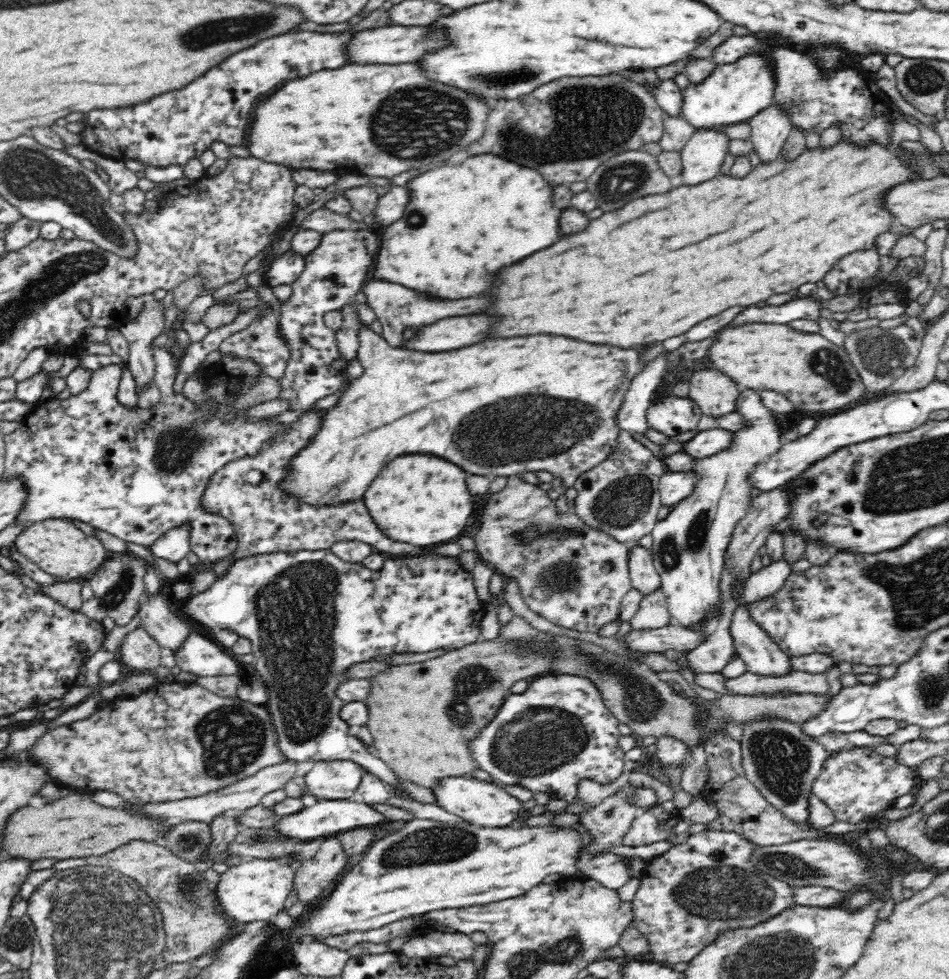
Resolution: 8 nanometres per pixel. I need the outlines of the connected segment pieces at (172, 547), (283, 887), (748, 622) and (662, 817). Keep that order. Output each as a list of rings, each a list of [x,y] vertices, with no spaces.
[[[184,522],[184,524],[174,527],[162,534],[150,547],[156,558],[166,558],[166,560],[177,563],[191,550],[192,526],[189,525],[189,522]]]
[[[246,859],[220,874],[215,894],[226,919],[236,926],[261,920],[268,922],[285,908],[284,902],[294,890],[294,878],[295,868],[276,859]]]
[[[747,604],[732,615],[731,633],[735,650],[745,663],[745,670],[756,676],[786,678],[793,670],[790,657],[752,620]]]
[[[656,804],[643,810],[632,821],[629,831],[623,836],[621,844],[626,846],[642,846],[660,842],[670,837],[674,824],[680,822],[678,808],[667,812],[661,805]]]

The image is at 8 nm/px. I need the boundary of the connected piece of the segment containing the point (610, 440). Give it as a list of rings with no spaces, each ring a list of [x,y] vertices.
[[[358,318],[358,340],[357,359],[364,368],[362,376],[352,381],[349,388],[344,392],[342,400],[328,411],[320,432],[316,434],[314,441],[304,447],[292,460],[292,470],[283,482],[283,488],[289,494],[295,494],[297,498],[312,506],[320,506],[320,504],[330,506],[330,504],[336,504],[336,502],[342,502],[342,500],[360,498],[368,490],[370,482],[378,476],[378,472],[392,458],[402,456],[402,454],[422,452],[422,454],[436,454],[436,456],[448,458],[450,462],[456,462],[458,466],[462,466],[466,472],[480,474],[480,476],[509,477],[512,475],[520,476],[526,472],[546,471],[554,478],[561,479],[562,493],[555,500],[555,505],[560,512],[570,511],[572,509],[568,507],[566,491],[575,485],[580,474],[604,462],[606,456],[616,448],[618,436],[621,434],[619,427],[616,425],[616,416],[624,401],[624,394],[628,392],[632,378],[643,370],[640,366],[640,360],[638,360],[640,352],[634,350],[634,348],[620,350],[620,348],[614,348],[614,346],[592,346],[588,342],[578,342],[578,340],[572,340],[572,338],[556,338],[556,336],[548,336],[548,334],[524,336],[524,338],[484,340],[480,344],[466,346],[466,348],[460,348],[460,350],[428,354],[428,352],[414,352],[414,350],[404,350],[404,348],[390,348],[388,341],[382,334],[374,332],[370,324],[363,323]]]

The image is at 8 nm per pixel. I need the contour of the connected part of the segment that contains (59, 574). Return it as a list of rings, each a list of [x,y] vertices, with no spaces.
[[[56,518],[27,526],[14,544],[16,549],[36,563],[40,569],[64,582],[89,577],[108,559],[107,550],[100,540],[84,534],[71,520],[64,522],[64,519]]]

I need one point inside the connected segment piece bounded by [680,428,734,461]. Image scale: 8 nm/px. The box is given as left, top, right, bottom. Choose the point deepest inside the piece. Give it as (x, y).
(704, 444)

